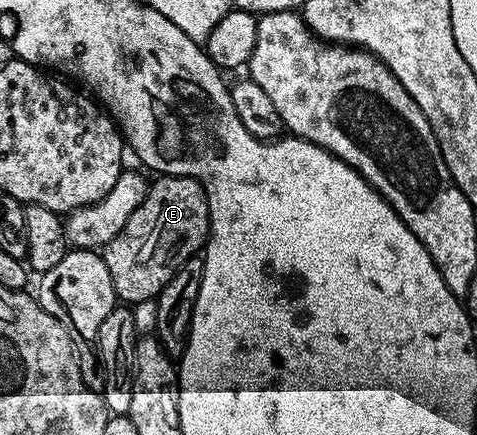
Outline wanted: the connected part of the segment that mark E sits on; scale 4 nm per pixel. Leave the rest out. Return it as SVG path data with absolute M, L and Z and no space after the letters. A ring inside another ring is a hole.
M178 174L158 179L150 185L143 204L131 212L131 220L103 247L113 291L125 304L156 299L171 276L209 241L209 205L201 184Z

